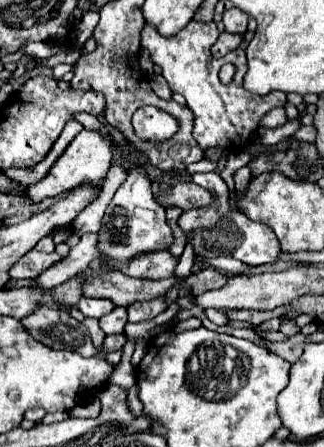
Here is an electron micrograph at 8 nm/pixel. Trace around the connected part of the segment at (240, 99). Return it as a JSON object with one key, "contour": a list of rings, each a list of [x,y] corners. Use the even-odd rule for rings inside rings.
{"contour":[[[189,21],[173,37],[161,37],[153,25],[145,23],[145,27],[141,29],[141,47],[145,47],[151,55],[151,61],[163,69],[161,75],[167,79],[169,87],[187,99],[187,107],[195,113],[193,137],[197,139],[199,147],[203,149],[223,147],[227,151],[235,151],[239,149],[239,141],[249,141],[249,137],[253,137],[253,133],[259,127],[259,119],[267,111],[286,104],[287,96],[279,91],[271,92],[265,97],[249,95],[249,91],[241,87],[241,79],[245,75],[245,51],[237,47],[229,55],[221,59],[213,59],[209,51],[211,45],[217,41],[217,37],[219,31],[213,21],[211,23]],[[223,63],[235,65],[235,75],[229,85],[223,85],[219,81],[219,67]]]}

